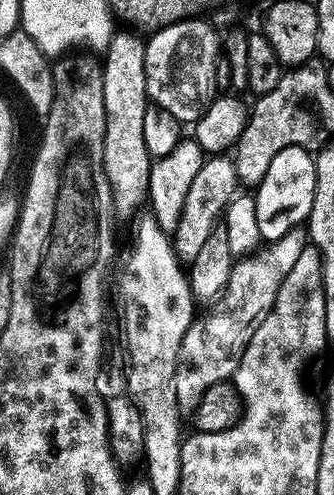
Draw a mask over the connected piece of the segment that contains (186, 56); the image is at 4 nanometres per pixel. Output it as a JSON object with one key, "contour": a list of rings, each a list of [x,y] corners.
{"contour":[[[183,20],[174,22],[170,26],[163,26],[161,30],[155,31],[145,41],[146,52],[146,88],[149,99],[155,105],[160,106],[174,116],[182,124],[195,123],[197,118],[202,117],[204,109],[212,103],[216,90],[216,53],[222,50],[222,42],[216,34],[204,22],[198,20]]]}

